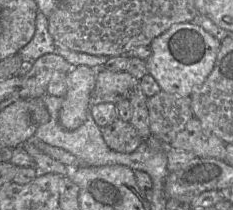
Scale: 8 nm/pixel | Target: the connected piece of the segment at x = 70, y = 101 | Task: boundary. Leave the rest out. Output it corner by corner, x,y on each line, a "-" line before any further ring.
86,65
73,67
67,74
67,92
58,116
58,121
64,129
75,130
86,121
96,75
96,69

